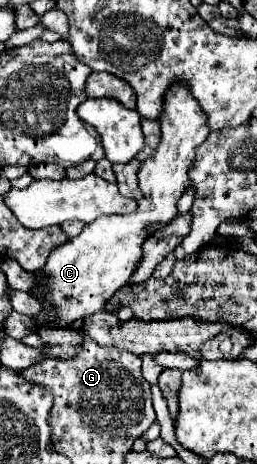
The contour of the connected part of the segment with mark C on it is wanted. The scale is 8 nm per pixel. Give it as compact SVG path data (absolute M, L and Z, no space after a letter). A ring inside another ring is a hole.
M175 83L163 97L163 111L159 115L161 141L151 157L147 157L139 167L139 187L143 199L137 201L139 207L131 215L99 217L89 223L77 237L69 239L65 245L51 251L45 267L41 269L43 279L31 289L31 295L39 301L41 313L33 317L35 329L39 333L41 325L67 327L77 319L85 319L105 307L105 303L129 281L137 269L141 257L141 245L147 239L147 231L155 225L167 225L177 213L177 199L189 185L189 165L193 165L195 147L201 145L209 135L207 115L199 107L191 89L183 83ZM45 309L51 309L53 319L45 317Z

